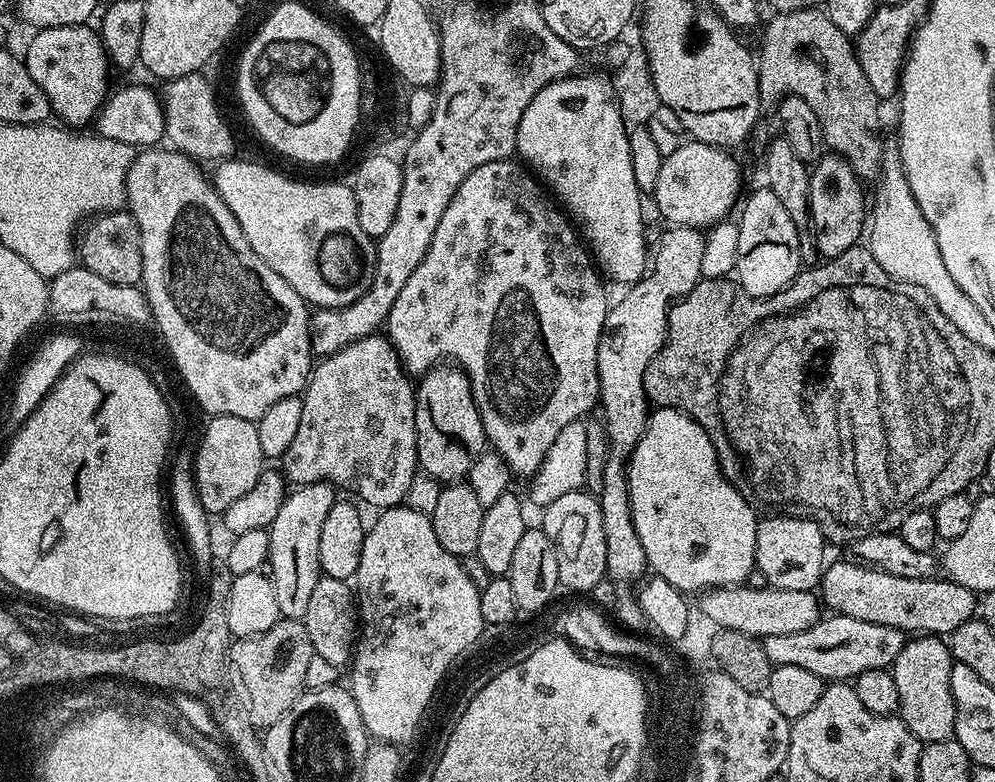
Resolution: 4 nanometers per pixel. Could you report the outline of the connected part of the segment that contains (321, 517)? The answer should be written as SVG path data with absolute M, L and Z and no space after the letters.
M327 482L293 487L284 497L278 514L267 529L270 538L268 564L274 598L278 598L278 610L283 619L303 620L306 614L310 594L322 575L318 558L318 538L322 538L326 514L330 514L330 506L334 506L337 499L337 489Z

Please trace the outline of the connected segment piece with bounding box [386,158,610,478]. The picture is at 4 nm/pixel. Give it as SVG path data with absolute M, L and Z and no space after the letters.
M515 159L486 162L486 166L478 166L478 170L471 172L466 182L458 186L450 206L446 206L446 214L442 214L438 230L434 230L434 238L430 242L430 248L426 250L426 256L422 258L422 262L418 262L418 268L410 274L410 278L406 278L402 294L398 294L398 298L394 298L394 306L390 306L386 335L409 377L419 378L441 362L451 362L459 366L468 375L472 397L480 411L484 435L491 451L500 456L512 474L531 478L542 466L544 456L553 446L558 434L562 433L562 428L568 423L587 417L593 411L591 408L597 407L600 398L598 342L604 332L604 319L610 307L610 299L608 300L607 294L604 293L603 283L605 284L605 281L587 247L582 243L577 229L558 207L557 201L545 191L541 181Z

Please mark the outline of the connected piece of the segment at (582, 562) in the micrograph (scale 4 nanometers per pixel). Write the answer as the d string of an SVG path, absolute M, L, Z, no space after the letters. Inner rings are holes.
M587 490L564 494L562 498L557 498L550 502L548 507L543 509L544 521L542 527L545 534L554 542L554 550L558 554L558 578L560 588L569 588L572 592L592 592L600 583L604 576L609 575L608 563L606 562L606 530L602 530L602 510L599 499Z

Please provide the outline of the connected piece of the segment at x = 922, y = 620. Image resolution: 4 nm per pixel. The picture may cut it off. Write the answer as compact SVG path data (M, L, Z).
M848 560L829 563L820 578L818 595L829 613L894 626L905 634L927 634L941 638L977 615L977 593L966 586L958 586L958 582L947 578L898 578L889 572L873 570Z

